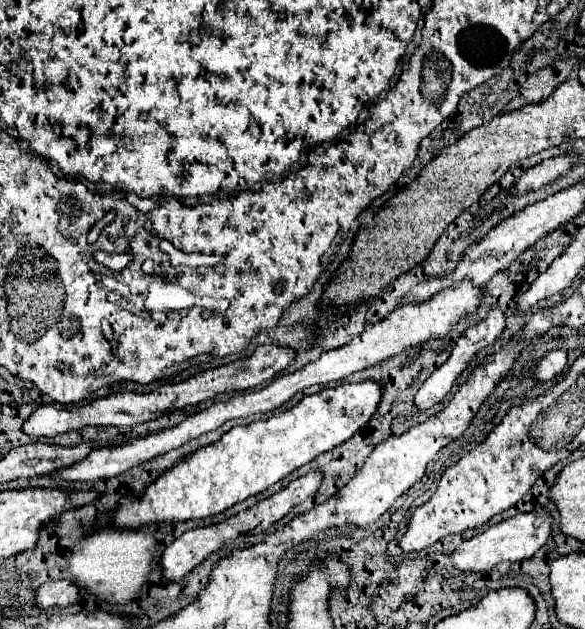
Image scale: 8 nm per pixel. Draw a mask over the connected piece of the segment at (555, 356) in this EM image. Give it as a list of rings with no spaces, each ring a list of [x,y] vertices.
[[[553,350],[539,362],[539,368],[535,368],[535,378],[537,380],[553,380],[555,376],[565,372],[565,366],[567,366],[567,352]]]

